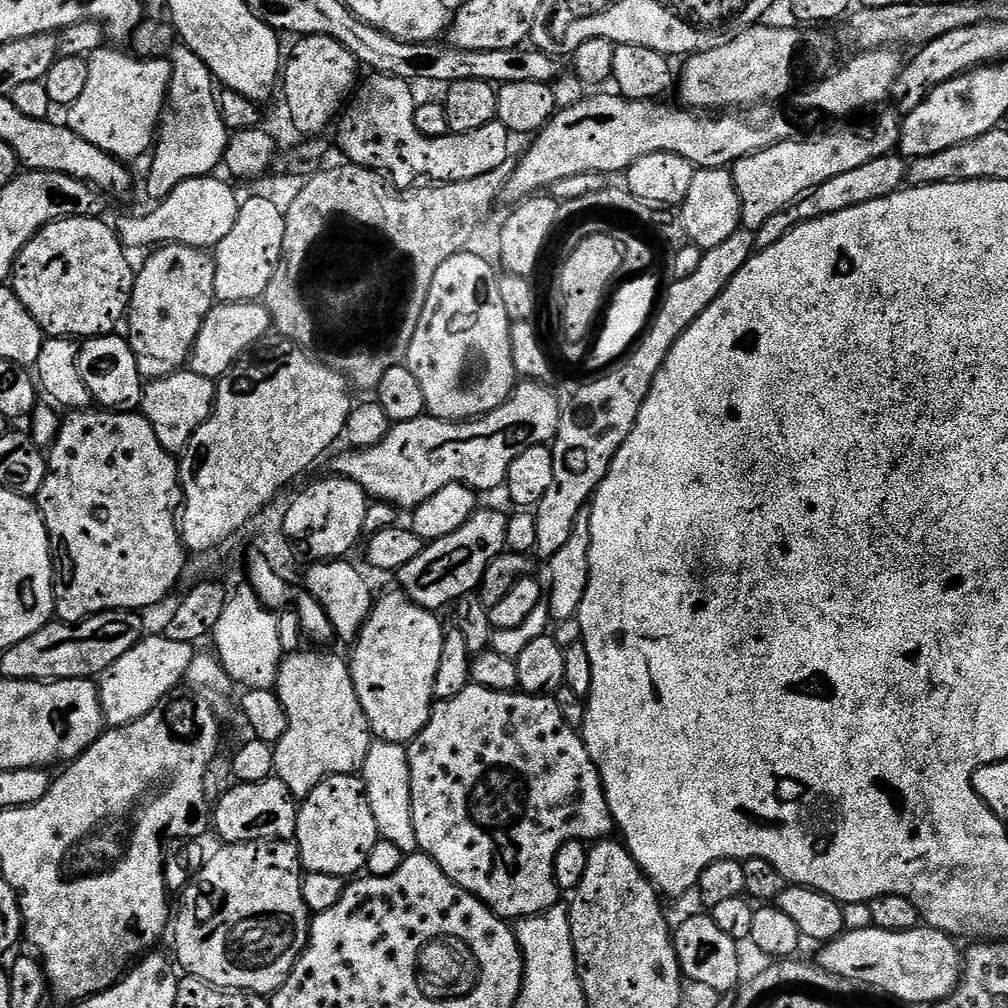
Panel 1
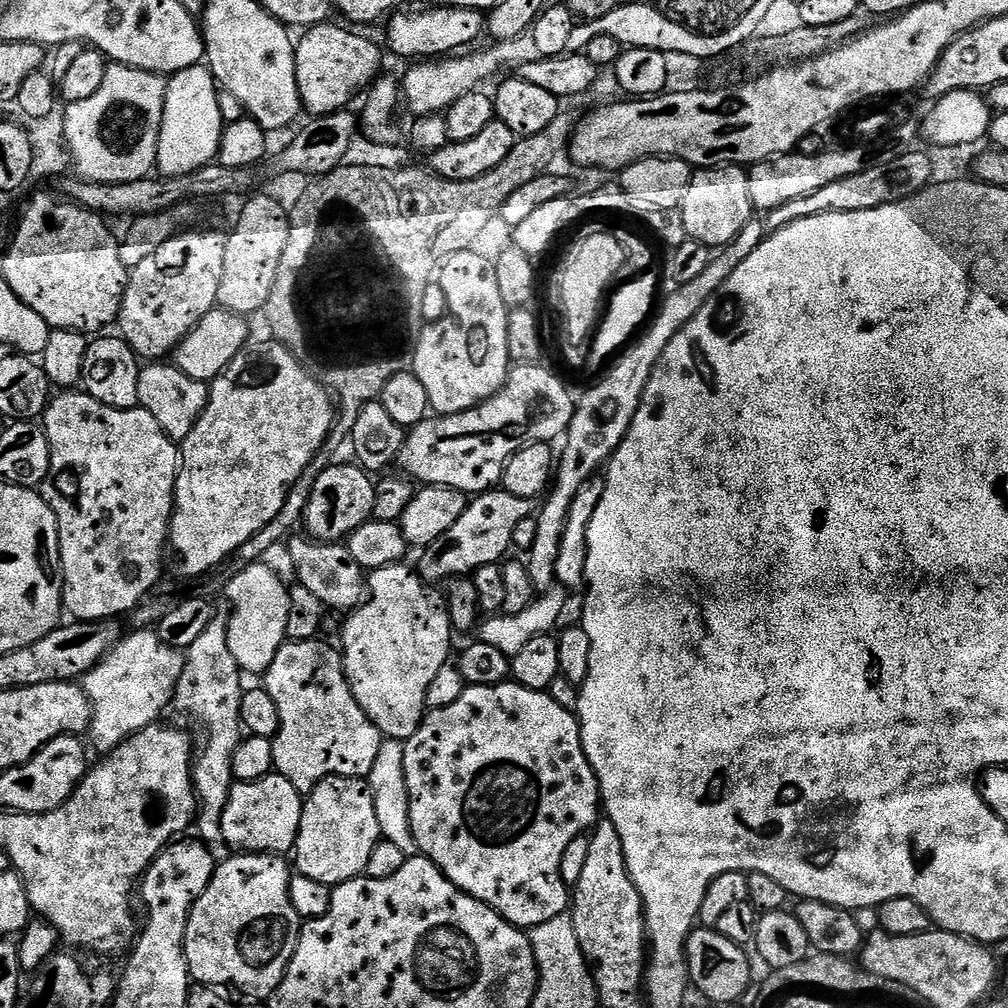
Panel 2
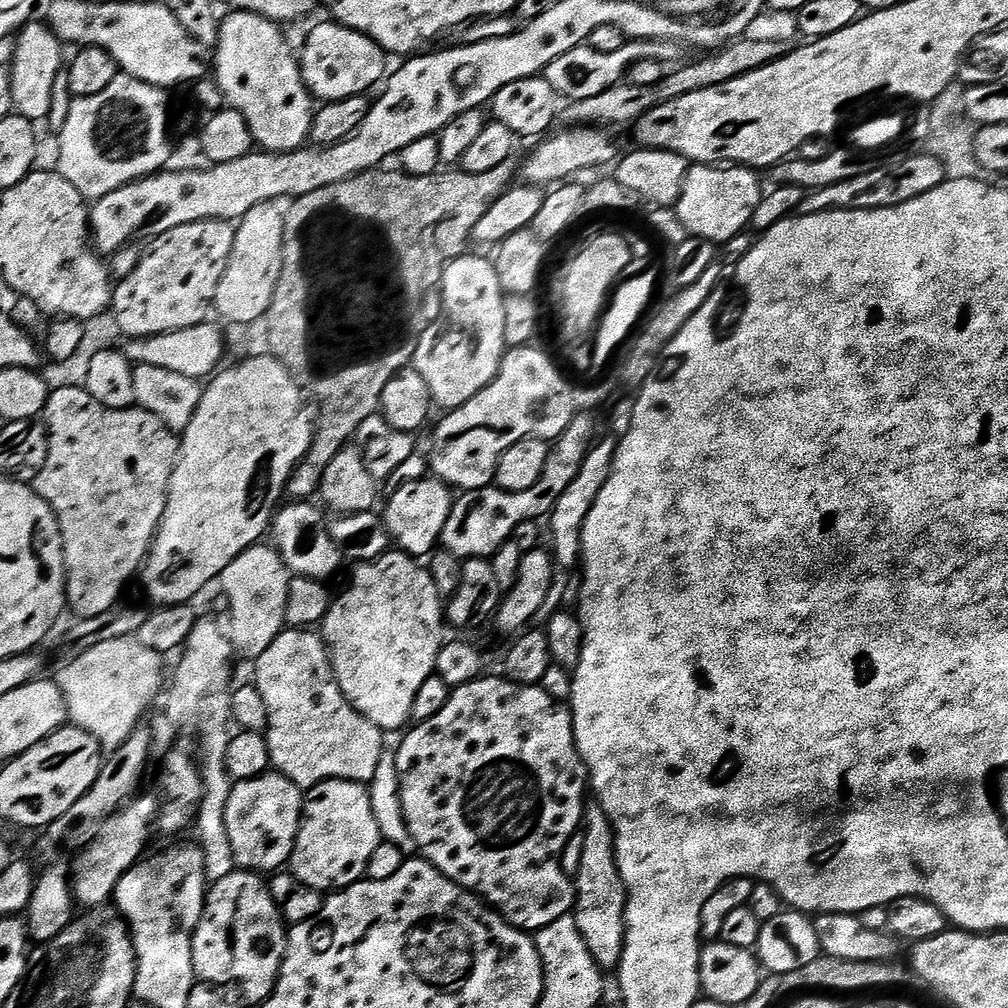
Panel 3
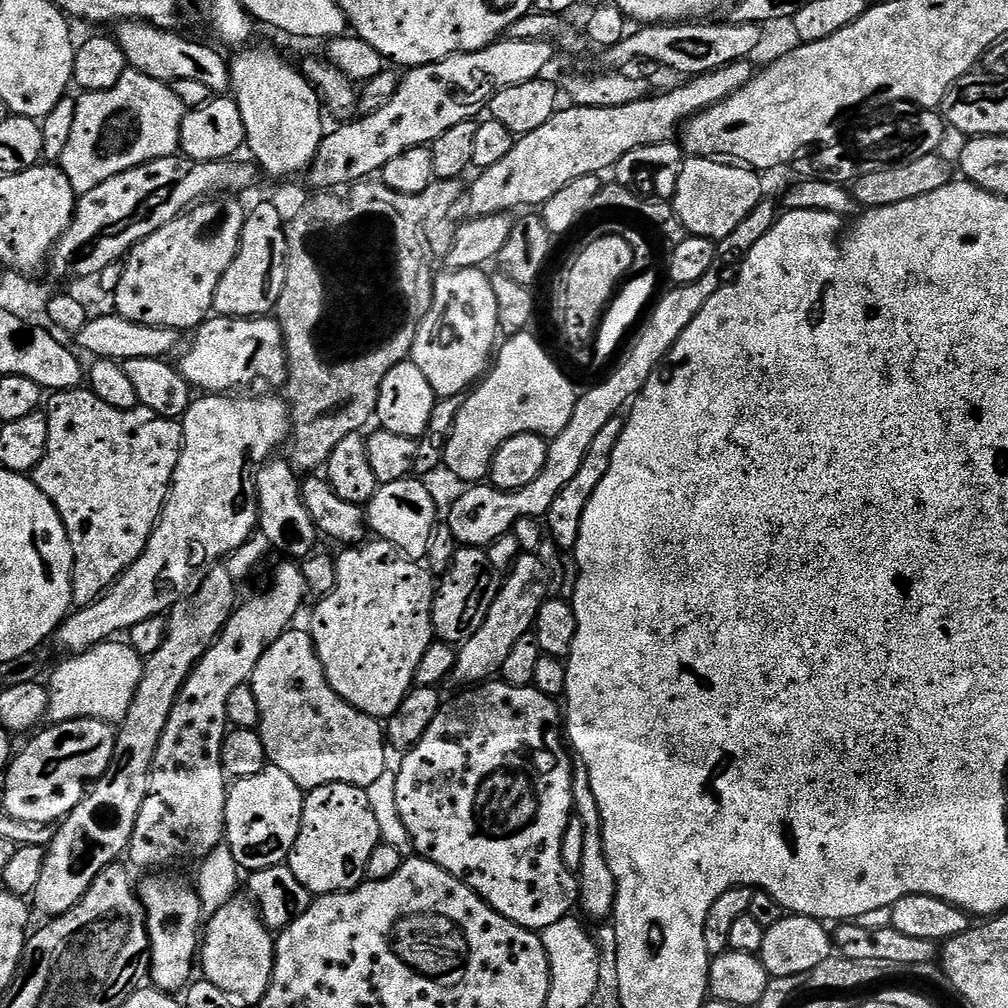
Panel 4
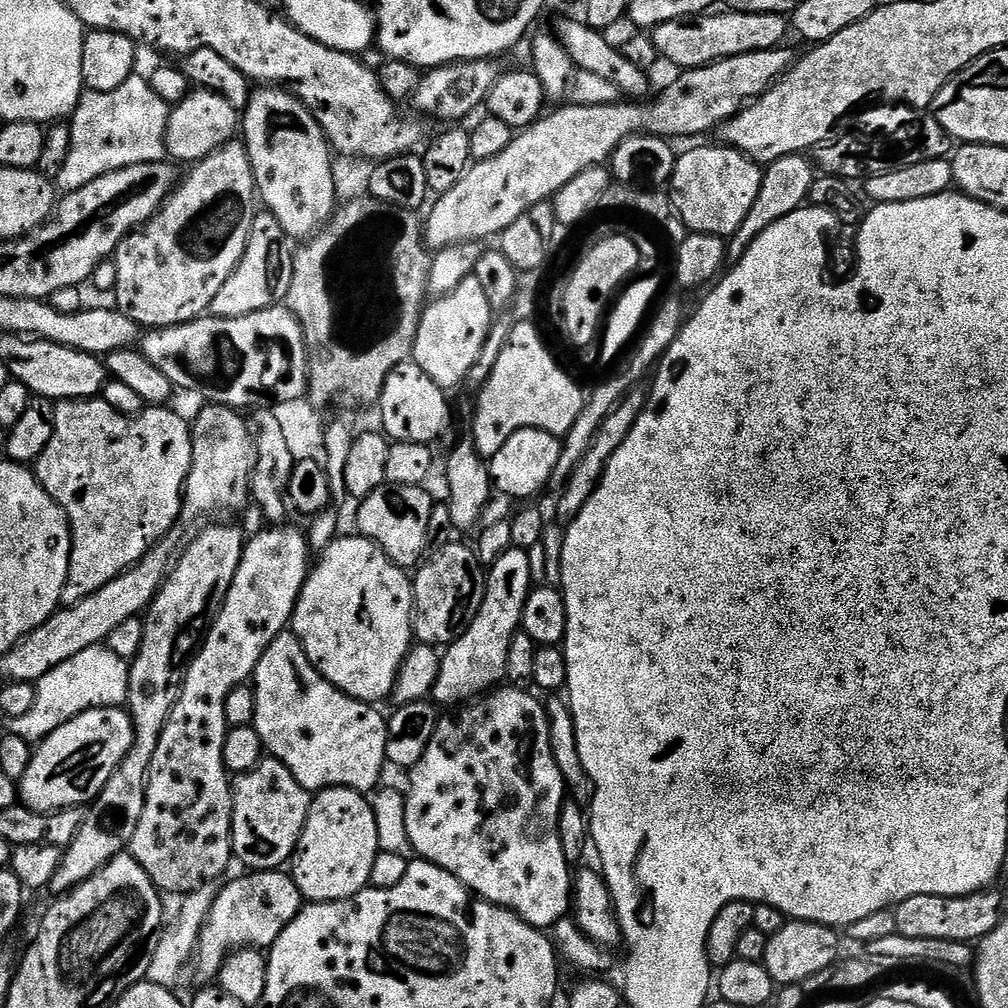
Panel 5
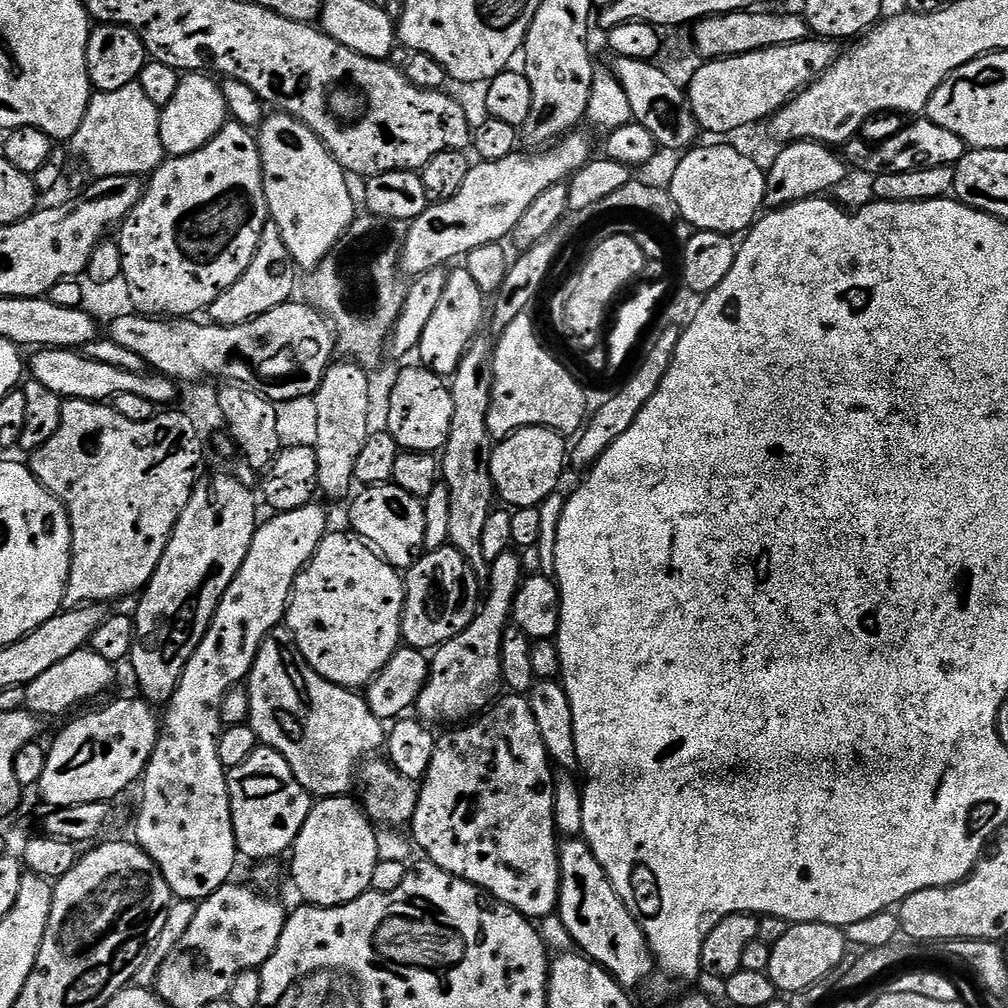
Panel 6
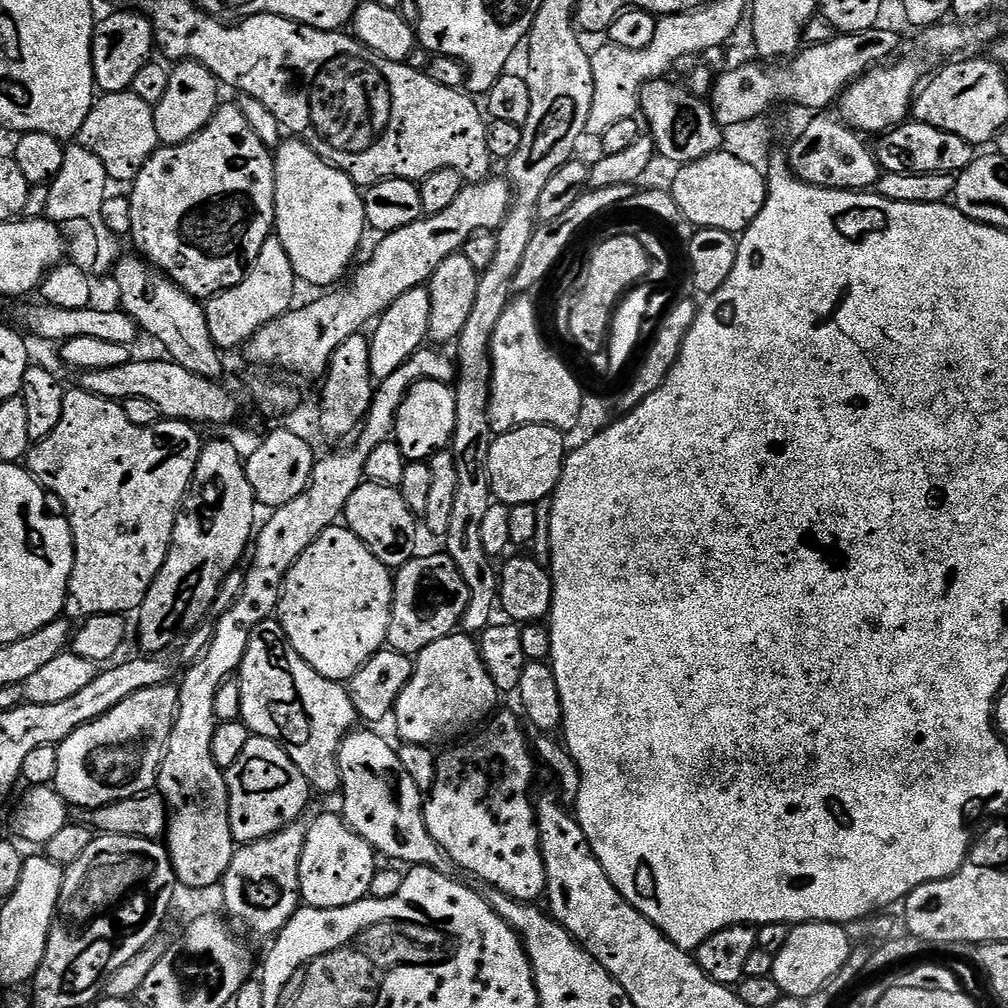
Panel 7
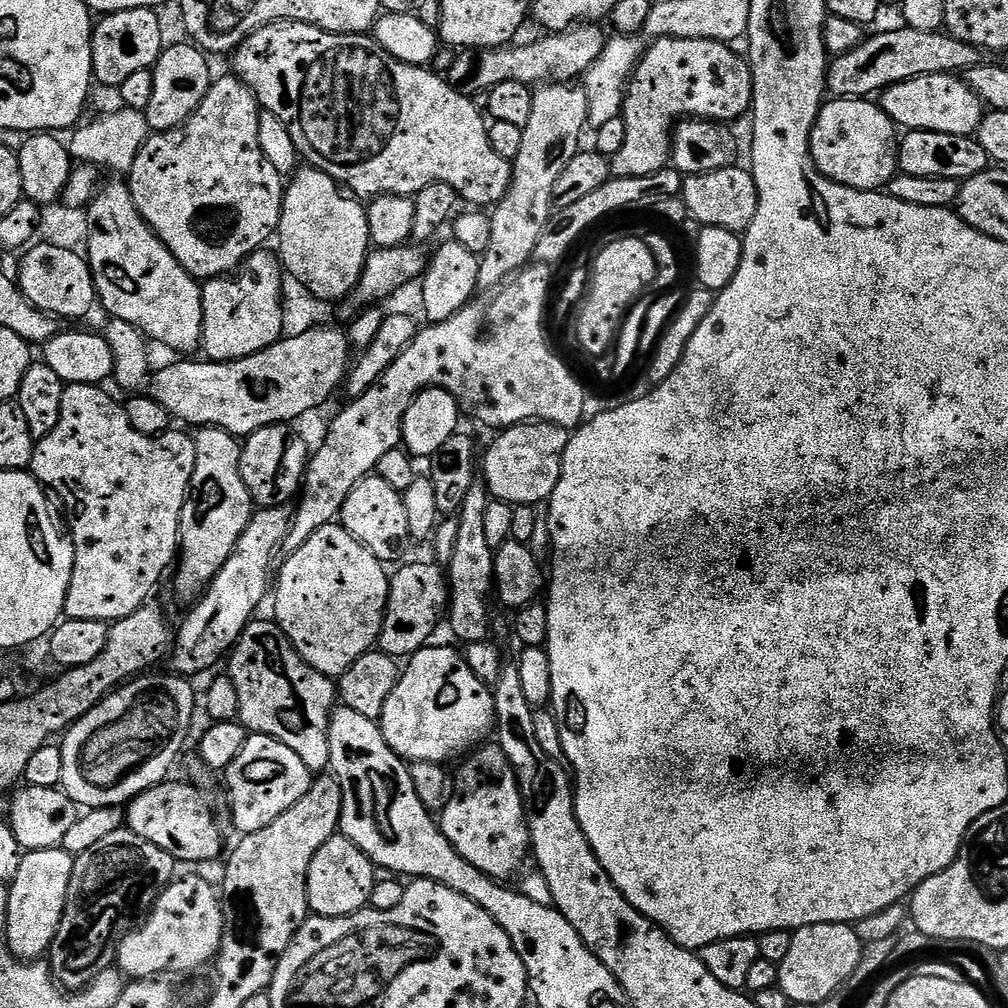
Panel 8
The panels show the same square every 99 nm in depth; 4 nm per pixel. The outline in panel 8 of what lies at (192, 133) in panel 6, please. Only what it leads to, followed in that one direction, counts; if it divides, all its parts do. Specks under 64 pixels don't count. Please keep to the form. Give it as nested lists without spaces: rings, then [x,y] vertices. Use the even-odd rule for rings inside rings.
[[[191,42],[169,43],[160,53],[156,67],[152,69],[154,94],[150,97],[150,106],[146,106],[143,113],[153,133],[165,132],[180,124],[187,124],[188,119],[195,116],[202,98],[206,98],[214,83],[212,68],[207,59],[209,60],[209,57]]]

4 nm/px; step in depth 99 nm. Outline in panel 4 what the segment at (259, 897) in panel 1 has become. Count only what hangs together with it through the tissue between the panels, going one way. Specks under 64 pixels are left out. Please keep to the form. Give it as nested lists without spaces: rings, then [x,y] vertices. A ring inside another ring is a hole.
[[[237,894],[232,897],[230,902],[226,902],[226,906],[222,906],[216,912],[211,913],[202,932],[202,943],[198,948],[198,964],[199,967],[204,967],[203,979],[208,980],[214,986],[218,986],[222,991],[239,1001],[241,1005],[260,1005],[266,990],[270,986],[272,971],[276,965],[276,940],[273,933],[261,920],[260,909],[251,899]]]

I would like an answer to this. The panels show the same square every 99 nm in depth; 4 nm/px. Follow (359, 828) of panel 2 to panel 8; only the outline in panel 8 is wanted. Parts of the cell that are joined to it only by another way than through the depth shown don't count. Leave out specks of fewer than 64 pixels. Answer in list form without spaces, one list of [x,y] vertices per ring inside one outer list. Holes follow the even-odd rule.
[[[342,834],[332,836],[314,854],[308,871],[308,907],[318,916],[349,916],[369,907],[378,869],[372,859]]]

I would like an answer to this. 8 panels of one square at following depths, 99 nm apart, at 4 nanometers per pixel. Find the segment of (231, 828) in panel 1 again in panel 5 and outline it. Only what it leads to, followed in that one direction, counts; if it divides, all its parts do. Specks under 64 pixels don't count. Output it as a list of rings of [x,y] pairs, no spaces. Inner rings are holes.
[[[265,758],[260,765],[249,772],[241,772],[232,784],[232,854],[237,861],[245,864],[245,869],[257,872],[280,870],[291,861],[296,844],[308,817],[310,793],[290,774],[286,765],[278,760]]]

